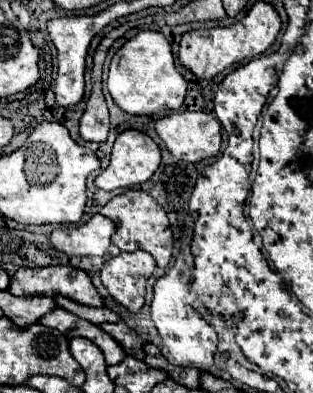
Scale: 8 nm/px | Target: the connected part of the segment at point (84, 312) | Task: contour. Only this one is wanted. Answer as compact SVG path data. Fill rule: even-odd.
M54 297L56 299L56 305L58 307L62 307L62 309L66 309L66 311L70 311L70 313L74 313L74 315L78 315L80 319L86 319L86 321L90 321L90 323L94 323L94 325L100 325L100 323L104 323L104 321L118 321L120 317L116 315L116 313L112 313L110 309L106 309L106 307L86 307L86 305L76 305L76 301L68 301L66 297Z

